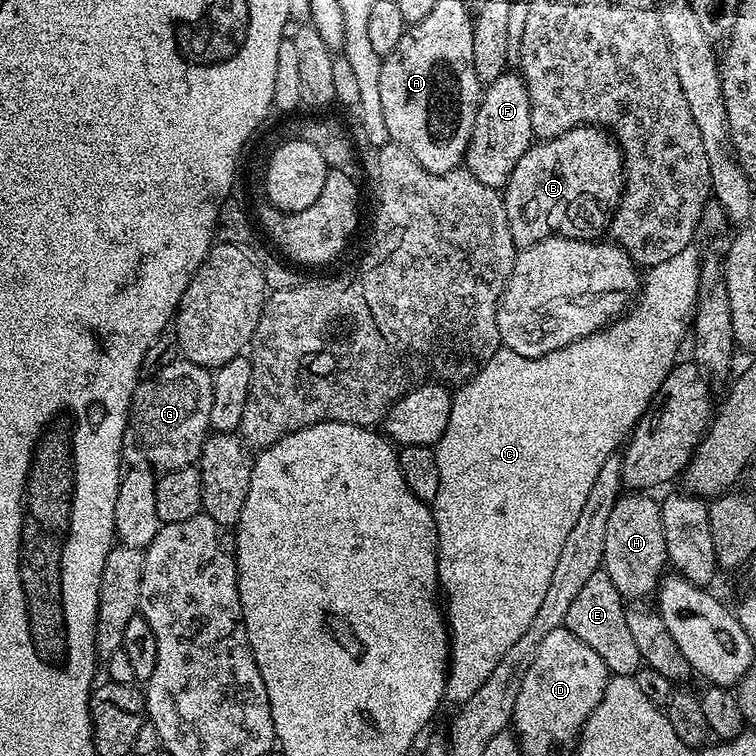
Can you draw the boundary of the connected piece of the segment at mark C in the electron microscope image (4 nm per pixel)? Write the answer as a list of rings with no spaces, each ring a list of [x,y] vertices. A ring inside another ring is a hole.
[[[696,246],[674,254],[674,258],[666,258],[666,262],[658,262],[658,266],[647,269],[643,273],[642,283],[634,303],[619,318],[611,321],[608,327],[601,328],[577,340],[572,340],[553,352],[541,356],[523,356],[506,347],[499,347],[489,360],[469,380],[463,381],[455,389],[450,406],[450,422],[446,422],[446,430],[440,441],[434,445],[438,458],[438,494],[430,501],[430,507],[436,517],[436,574],[442,596],[448,599],[446,604],[446,627],[450,633],[450,663],[448,665],[448,681],[444,687],[444,700],[453,706],[465,704],[490,678],[494,666],[502,662],[502,654],[522,638],[526,632],[528,620],[538,614],[538,606],[542,606],[542,598],[550,587],[550,578],[554,575],[554,566],[562,555],[562,546],[566,542],[566,534],[578,522],[578,513],[586,503],[586,498],[598,478],[598,470],[627,441],[633,426],[648,408],[649,402],[656,396],[662,386],[666,374],[673,364],[677,363],[676,351],[684,340],[684,327],[689,327],[689,316],[693,313],[700,291],[700,269],[702,255]]]

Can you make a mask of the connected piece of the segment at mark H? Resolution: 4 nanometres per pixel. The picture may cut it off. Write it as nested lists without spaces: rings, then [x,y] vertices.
[[[640,490],[621,494],[614,510],[610,510],[610,522],[606,522],[602,568],[610,574],[610,582],[618,586],[618,594],[628,602],[644,602],[651,592],[653,595],[659,589],[662,577],[669,567],[666,538],[662,534],[660,504],[652,496],[655,495]]]

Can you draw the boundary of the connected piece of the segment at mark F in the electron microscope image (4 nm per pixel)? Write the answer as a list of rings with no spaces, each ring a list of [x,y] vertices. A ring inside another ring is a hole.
[[[505,70],[492,84],[483,89],[478,114],[474,118],[474,130],[470,134],[463,167],[478,182],[500,190],[508,183],[518,158],[532,147],[534,137],[530,126],[530,94],[524,79],[516,70]]]

